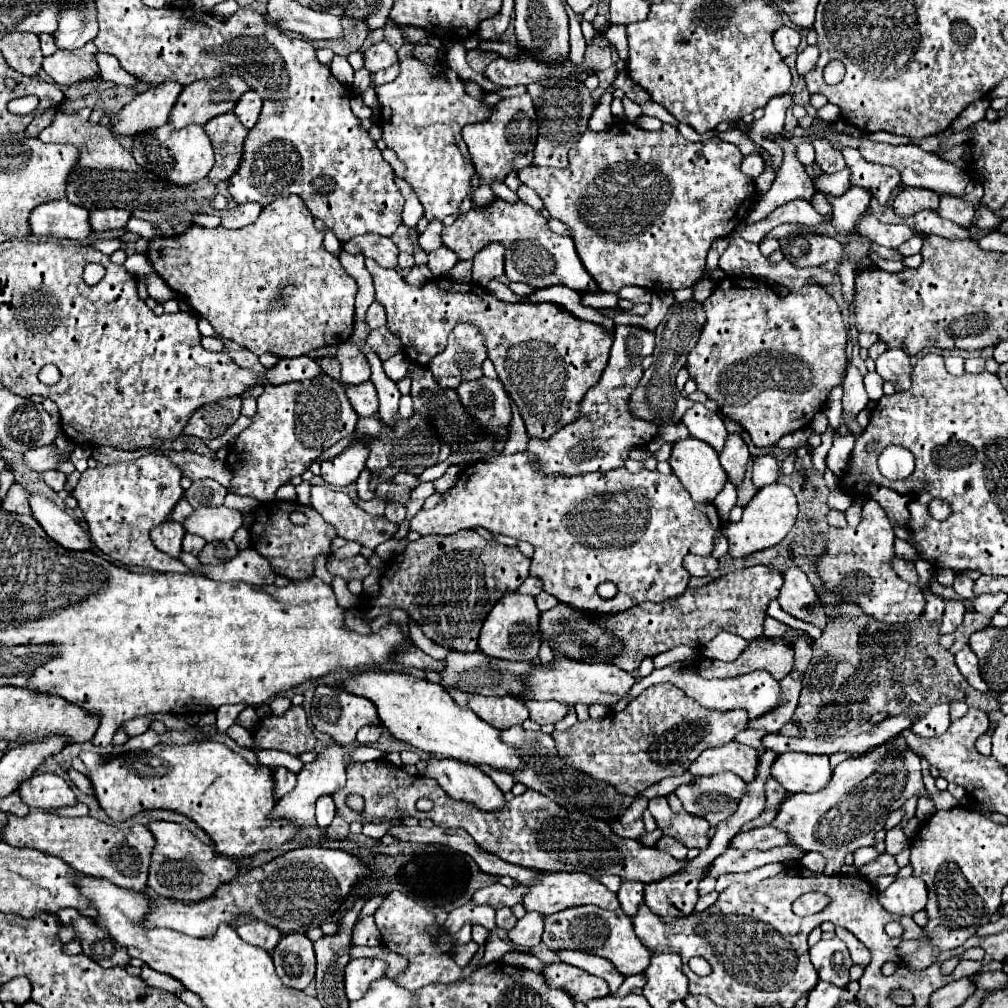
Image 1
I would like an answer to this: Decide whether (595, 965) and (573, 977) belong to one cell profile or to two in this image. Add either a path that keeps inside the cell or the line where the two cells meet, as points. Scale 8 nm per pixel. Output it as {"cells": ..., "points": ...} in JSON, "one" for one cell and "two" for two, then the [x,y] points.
{"cells":"two","points":[[562,962],[570,964],[570,966],[577,966],[594,976],[603,978],[608,983],[611,993]]}

